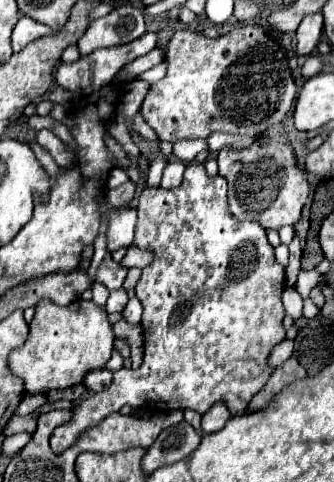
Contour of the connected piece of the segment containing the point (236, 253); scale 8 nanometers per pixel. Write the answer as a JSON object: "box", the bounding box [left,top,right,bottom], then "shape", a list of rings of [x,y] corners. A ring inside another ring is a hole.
{"box":[51,164,285,452],"shape":[[[189,164],[185,168],[185,178],[181,182],[179,188],[173,190],[163,190],[163,188],[145,188],[139,196],[139,220],[137,220],[137,234],[135,234],[135,246],[137,248],[147,248],[153,252],[153,262],[141,270],[141,278],[135,286],[137,298],[143,304],[143,318],[141,318],[141,328],[143,328],[143,336],[145,336],[145,356],[143,356],[143,366],[139,366],[139,370],[117,370],[113,374],[113,384],[109,390],[103,390],[99,394],[93,394],[89,398],[85,398],[75,410],[75,420],[71,420],[71,424],[67,426],[59,426],[55,428],[55,432],[51,434],[51,448],[53,452],[63,452],[67,450],[71,444],[75,444],[79,432],[85,432],[87,428],[99,424],[105,416],[119,412],[119,400],[121,406],[129,404],[133,410],[149,410],[149,412],[167,412],[167,410],[185,410],[185,408],[193,408],[201,414],[205,414],[213,404],[223,402],[231,416],[239,416],[247,410],[251,398],[267,384],[269,376],[273,374],[273,368],[269,366],[269,354],[271,350],[285,340],[285,328],[283,328],[283,318],[285,318],[285,310],[281,304],[281,292],[285,288],[285,268],[275,260],[273,256],[273,248],[267,242],[267,234],[261,228],[261,224],[249,222],[249,220],[237,220],[235,216],[231,216],[227,212],[227,180],[223,176],[209,176],[205,172],[203,164]]]}

